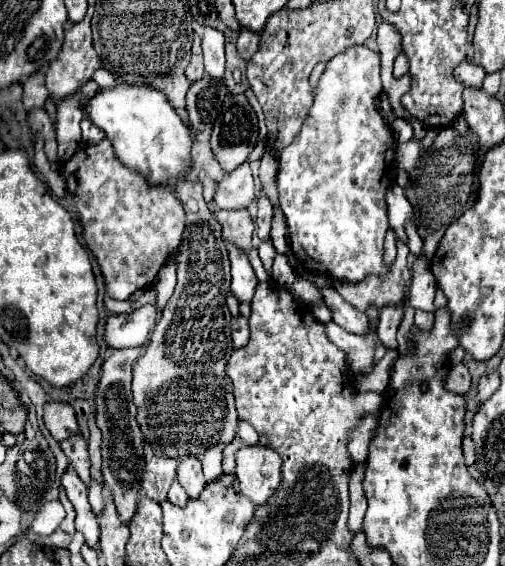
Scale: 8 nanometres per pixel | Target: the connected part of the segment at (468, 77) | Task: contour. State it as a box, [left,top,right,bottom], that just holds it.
[454,62,486,88]

